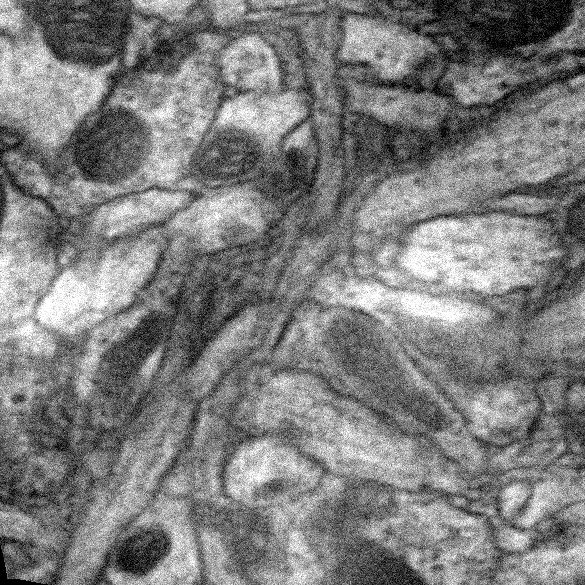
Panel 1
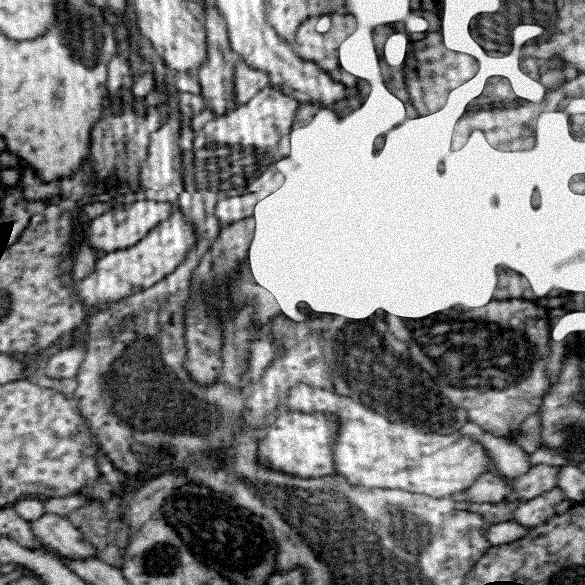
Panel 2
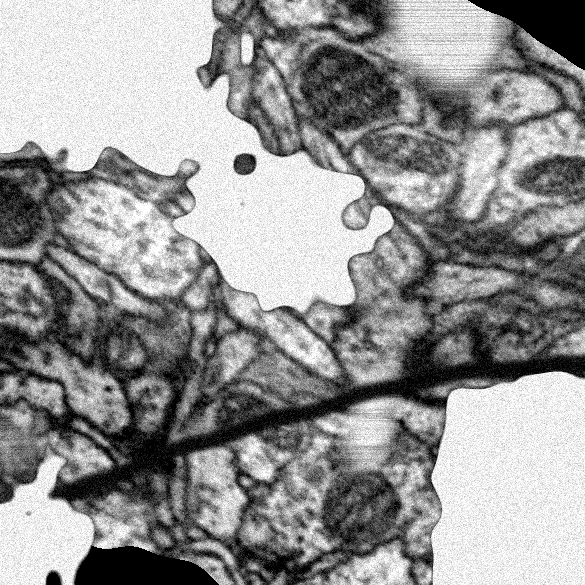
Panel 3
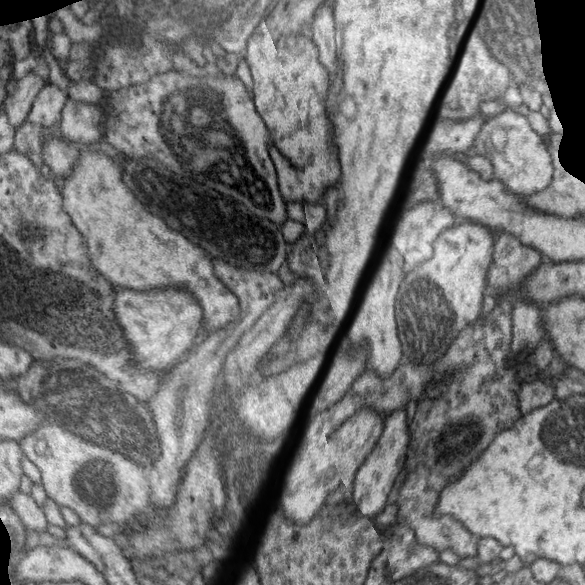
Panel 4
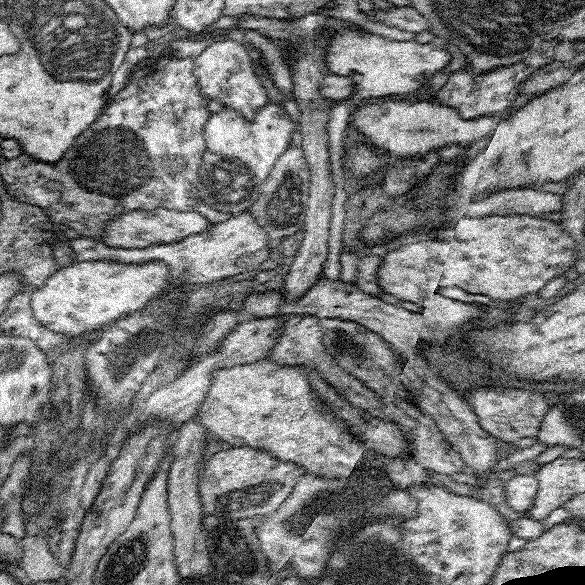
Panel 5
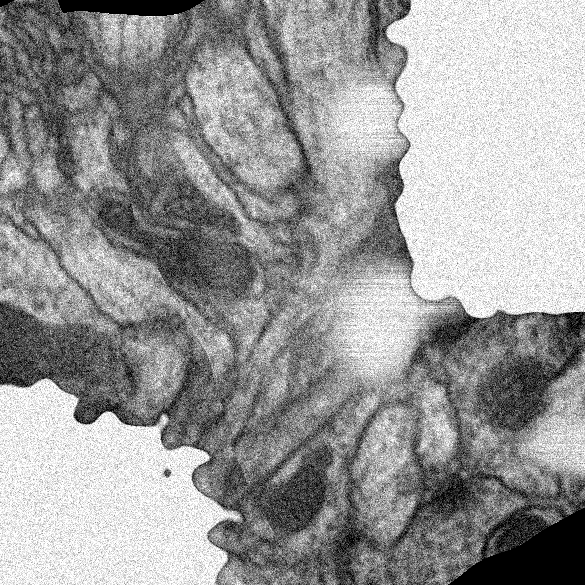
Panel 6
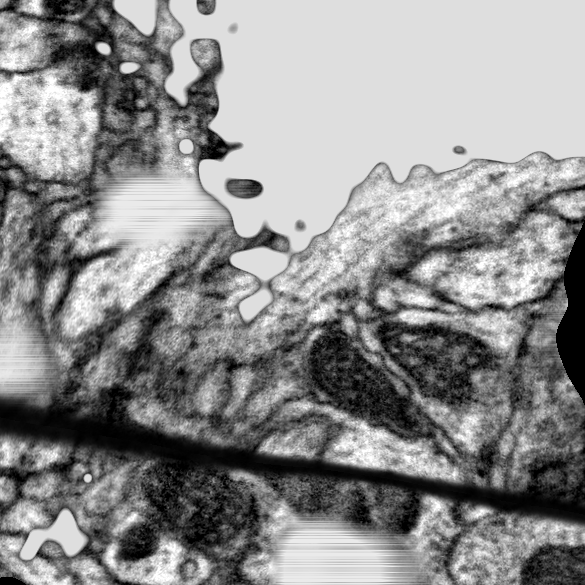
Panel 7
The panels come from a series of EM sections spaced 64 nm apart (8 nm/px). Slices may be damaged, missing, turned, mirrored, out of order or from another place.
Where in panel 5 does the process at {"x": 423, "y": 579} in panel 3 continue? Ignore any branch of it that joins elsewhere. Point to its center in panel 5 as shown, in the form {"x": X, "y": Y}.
{"x": 11, "y": 150}

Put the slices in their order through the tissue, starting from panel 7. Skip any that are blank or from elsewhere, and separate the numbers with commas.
7, 2, 4, 6, 1, 5, 3

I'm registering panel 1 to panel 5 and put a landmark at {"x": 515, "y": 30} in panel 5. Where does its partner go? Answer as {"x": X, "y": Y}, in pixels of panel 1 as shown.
{"x": 507, "y": 25}

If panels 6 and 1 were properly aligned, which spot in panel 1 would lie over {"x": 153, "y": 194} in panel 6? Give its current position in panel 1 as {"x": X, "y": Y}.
{"x": 454, "y": 363}

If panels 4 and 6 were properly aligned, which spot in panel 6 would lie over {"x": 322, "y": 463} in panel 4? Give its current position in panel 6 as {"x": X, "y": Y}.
{"x": 392, "y": 481}

